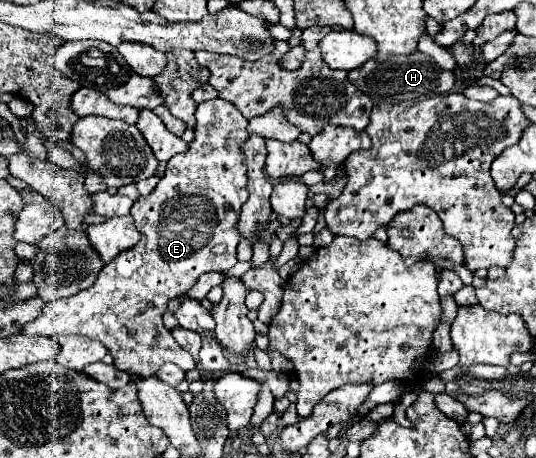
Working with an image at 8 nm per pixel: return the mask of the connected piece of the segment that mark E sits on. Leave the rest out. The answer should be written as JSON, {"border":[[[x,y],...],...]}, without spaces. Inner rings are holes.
{"border":[[[216,97],[200,103],[194,141],[188,143],[188,151],[172,157],[156,189],[146,197],[138,197],[130,209],[142,233],[140,241],[104,265],[90,289],[48,303],[22,333],[98,339],[108,347],[114,365],[130,373],[152,375],[168,361],[184,371],[194,369],[192,355],[180,349],[162,325],[162,315],[168,303],[188,293],[202,273],[226,273],[238,261],[238,217],[248,197],[244,157],[240,153],[240,145],[248,139],[246,125],[248,121],[230,101]]]}

